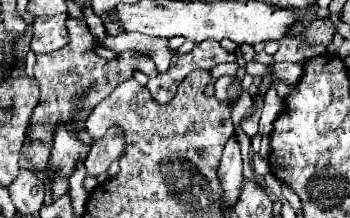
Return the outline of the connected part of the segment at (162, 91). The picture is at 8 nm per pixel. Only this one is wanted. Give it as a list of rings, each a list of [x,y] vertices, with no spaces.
[[[151,80],[151,84],[147,84],[147,88],[151,90],[151,96],[155,102],[159,104],[169,104],[169,100],[173,100],[173,96],[177,94],[179,84],[157,84],[157,80]]]

